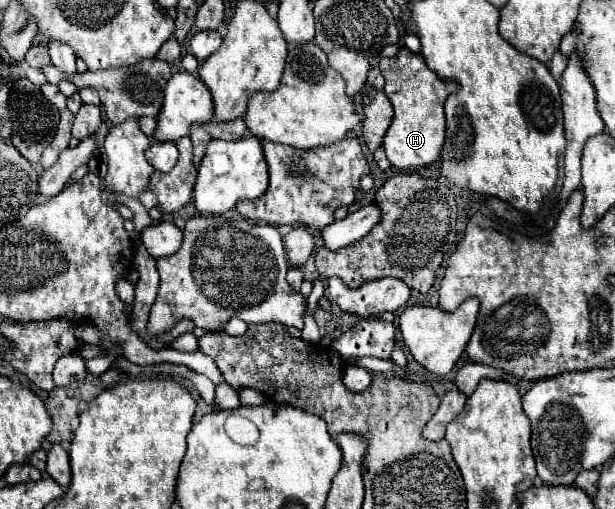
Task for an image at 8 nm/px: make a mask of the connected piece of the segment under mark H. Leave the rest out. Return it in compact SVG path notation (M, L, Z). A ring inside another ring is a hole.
M401 48L393 58L381 58L379 70L385 78L385 94L389 96L395 116L385 134L383 148L387 152L389 162L399 170L421 168L437 162L439 152L445 142L445 112L443 104L449 94L457 92L459 86L453 80L439 80L425 64L421 54L411 52L409 48Z

